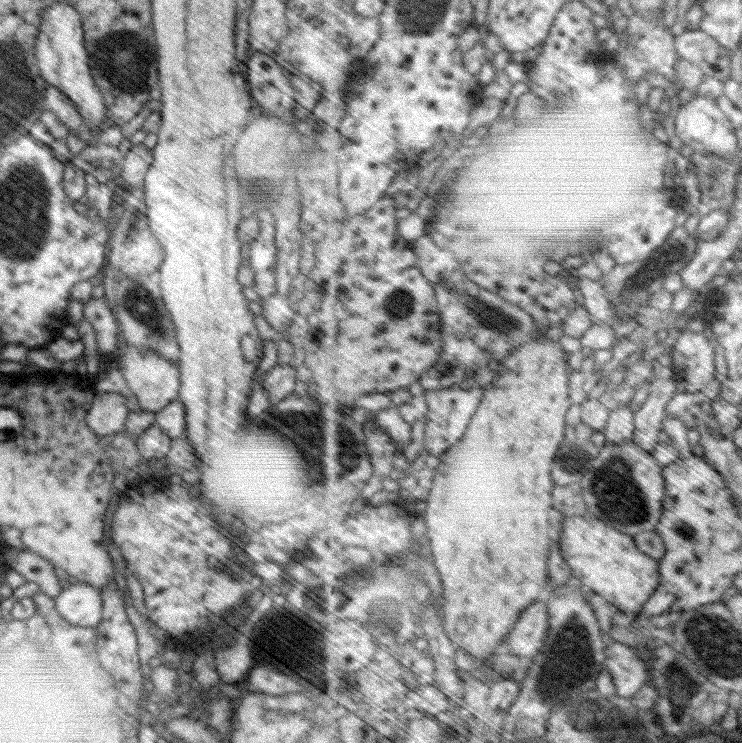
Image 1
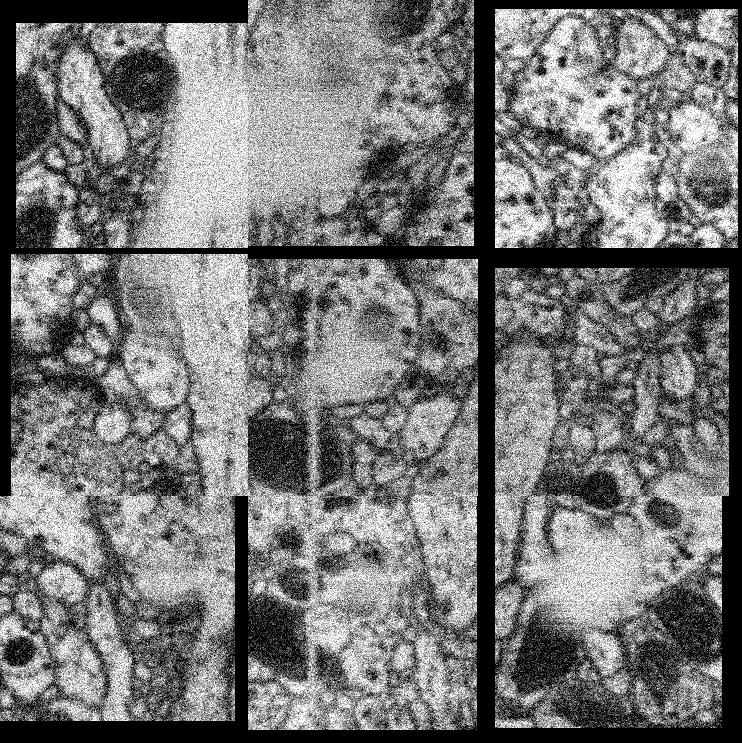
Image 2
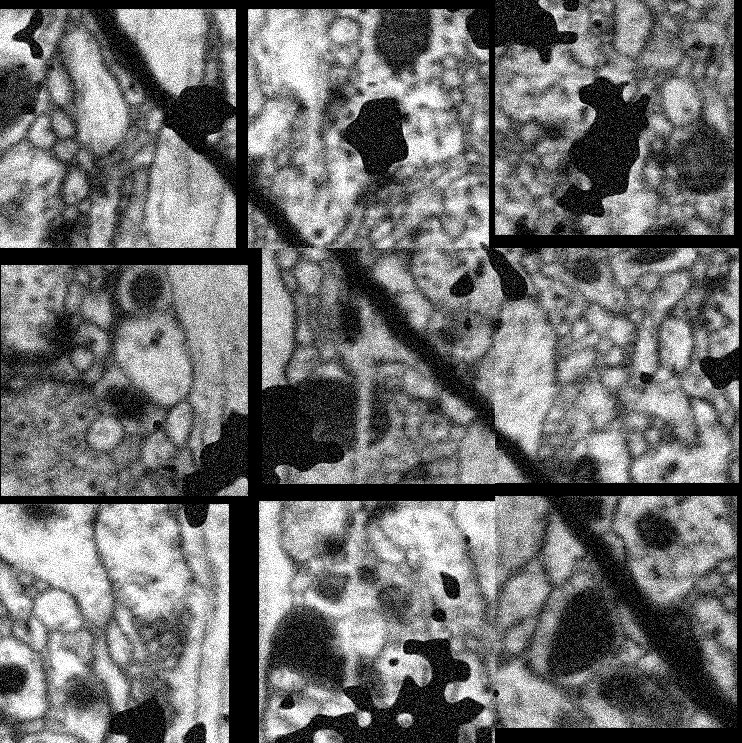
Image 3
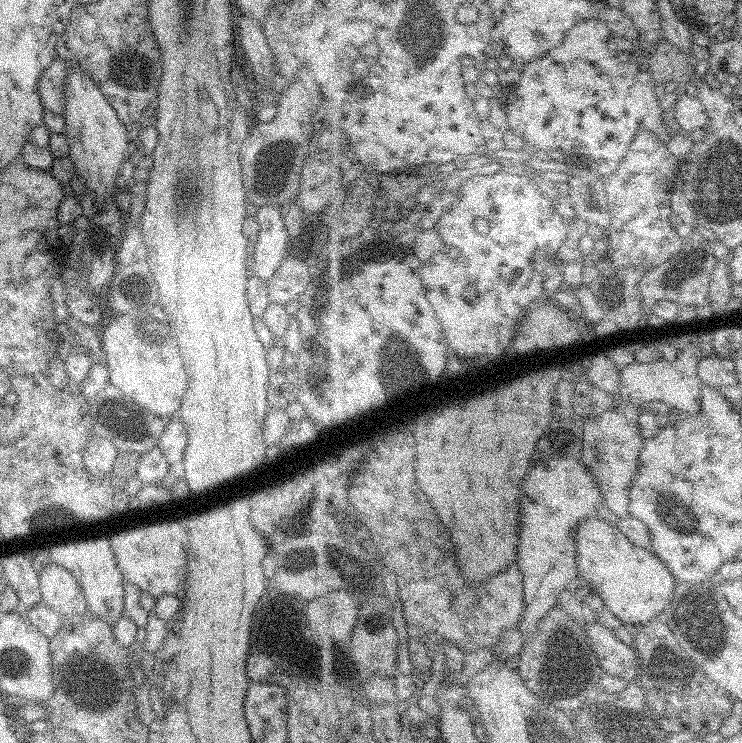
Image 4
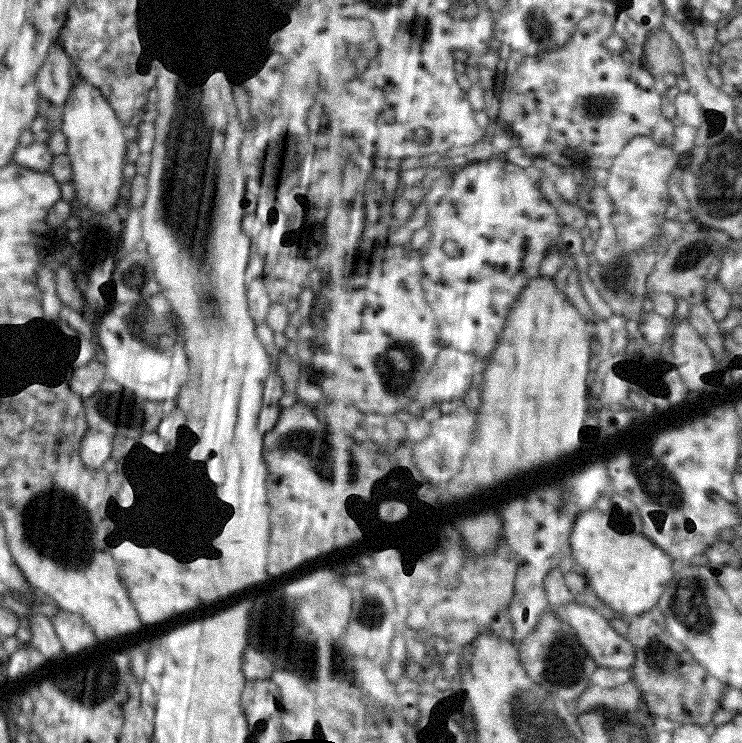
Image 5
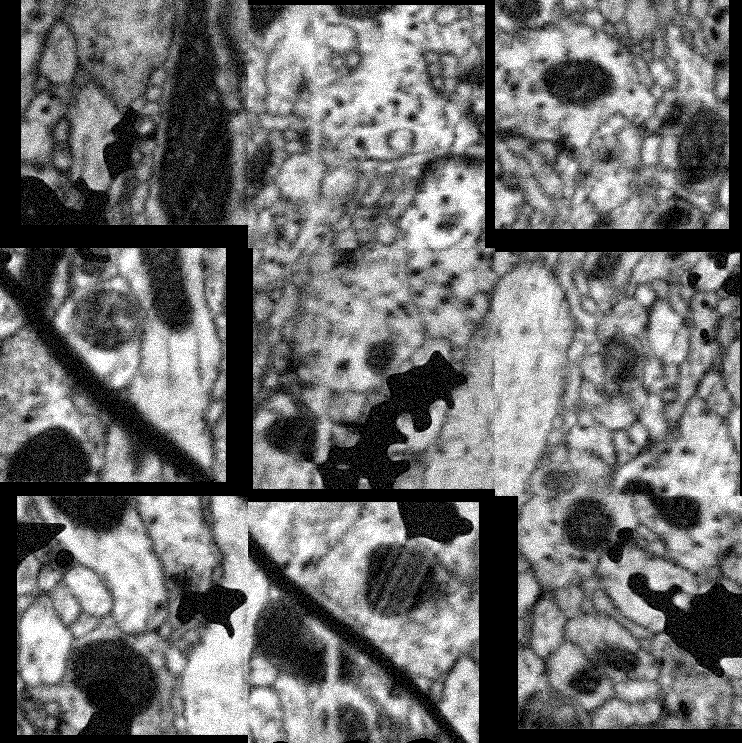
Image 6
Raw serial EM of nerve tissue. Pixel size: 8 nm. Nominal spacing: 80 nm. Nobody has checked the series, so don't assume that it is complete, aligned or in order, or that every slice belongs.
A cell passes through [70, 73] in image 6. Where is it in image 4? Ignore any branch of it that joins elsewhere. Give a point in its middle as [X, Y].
[51, 89]

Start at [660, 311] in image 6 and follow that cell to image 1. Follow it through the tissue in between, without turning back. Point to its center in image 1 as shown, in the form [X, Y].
[694, 354]

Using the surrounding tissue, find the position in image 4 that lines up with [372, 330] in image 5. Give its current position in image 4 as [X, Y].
[372, 335]

